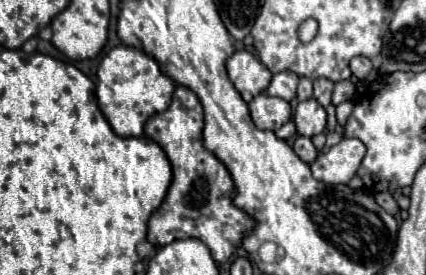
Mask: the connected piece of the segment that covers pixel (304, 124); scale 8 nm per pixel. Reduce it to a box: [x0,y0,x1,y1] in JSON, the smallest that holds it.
[293,99,327,137]

